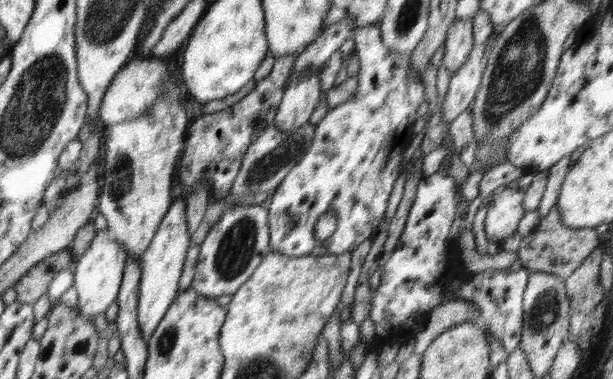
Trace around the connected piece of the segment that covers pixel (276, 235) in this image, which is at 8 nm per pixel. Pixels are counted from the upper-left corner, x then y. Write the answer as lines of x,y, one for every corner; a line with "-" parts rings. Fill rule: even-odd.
372,23
354,32
355,54
360,64
355,95
328,111
321,122
315,125
314,138
309,148
267,201
269,245
271,250
284,256
304,257
317,253
342,255
352,253
361,243
370,239
384,220
392,185
401,174
400,155
416,131
416,111
425,97
422,76
411,73
411,53
390,51
382,43
381,28
-
328,212
336,214
338,225
328,239
316,241
314,226
318,218

